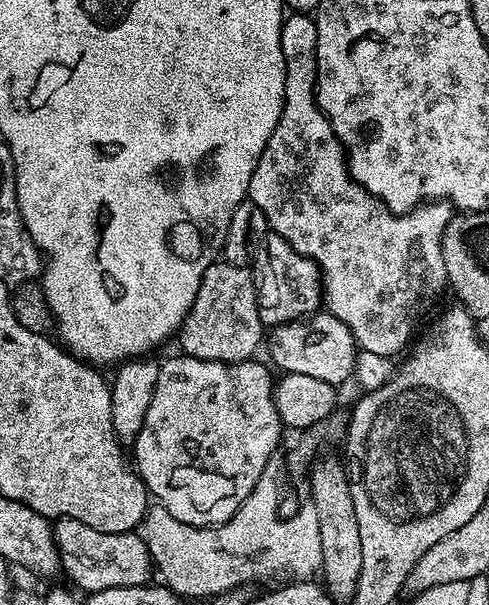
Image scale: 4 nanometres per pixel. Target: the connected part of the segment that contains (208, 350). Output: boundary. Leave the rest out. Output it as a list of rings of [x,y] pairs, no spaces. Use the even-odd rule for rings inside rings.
[[[215,261],[203,273],[199,293],[179,328],[180,350],[196,359],[217,359],[221,363],[243,363],[254,358],[257,346],[263,343],[263,324],[261,322],[262,304],[257,303],[257,283],[253,280],[249,267],[231,265],[224,261]]]

